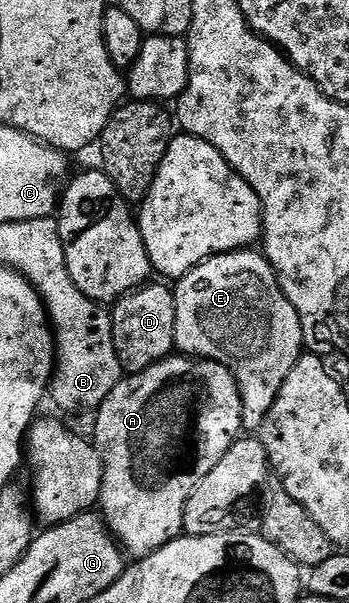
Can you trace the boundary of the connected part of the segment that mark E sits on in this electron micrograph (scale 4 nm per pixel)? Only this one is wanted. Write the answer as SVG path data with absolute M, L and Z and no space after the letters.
M258 250L225 252L197 264L173 285L178 324L174 347L179 353L215 360L234 375L242 399L243 429L261 429L272 402L304 354L300 318L282 293L272 266Z

